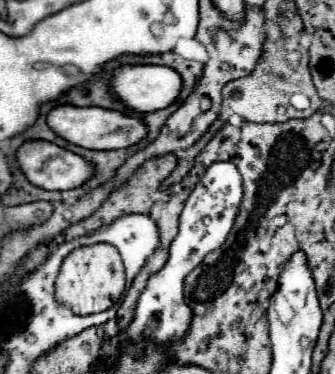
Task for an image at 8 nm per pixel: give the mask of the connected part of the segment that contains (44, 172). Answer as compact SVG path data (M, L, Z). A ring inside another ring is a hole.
M24 141L16 151L16 161L26 179L30 179L30 183L50 191L66 191L80 187L92 175L92 163L50 141Z

